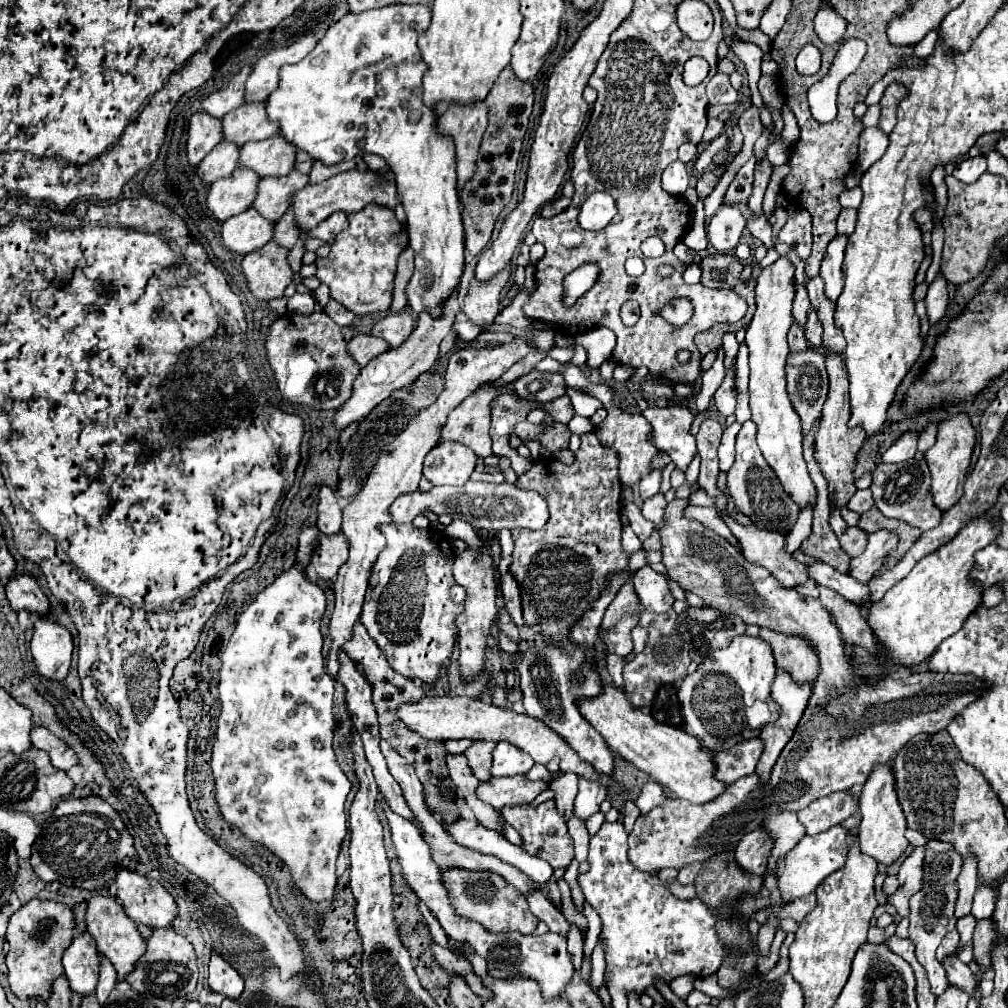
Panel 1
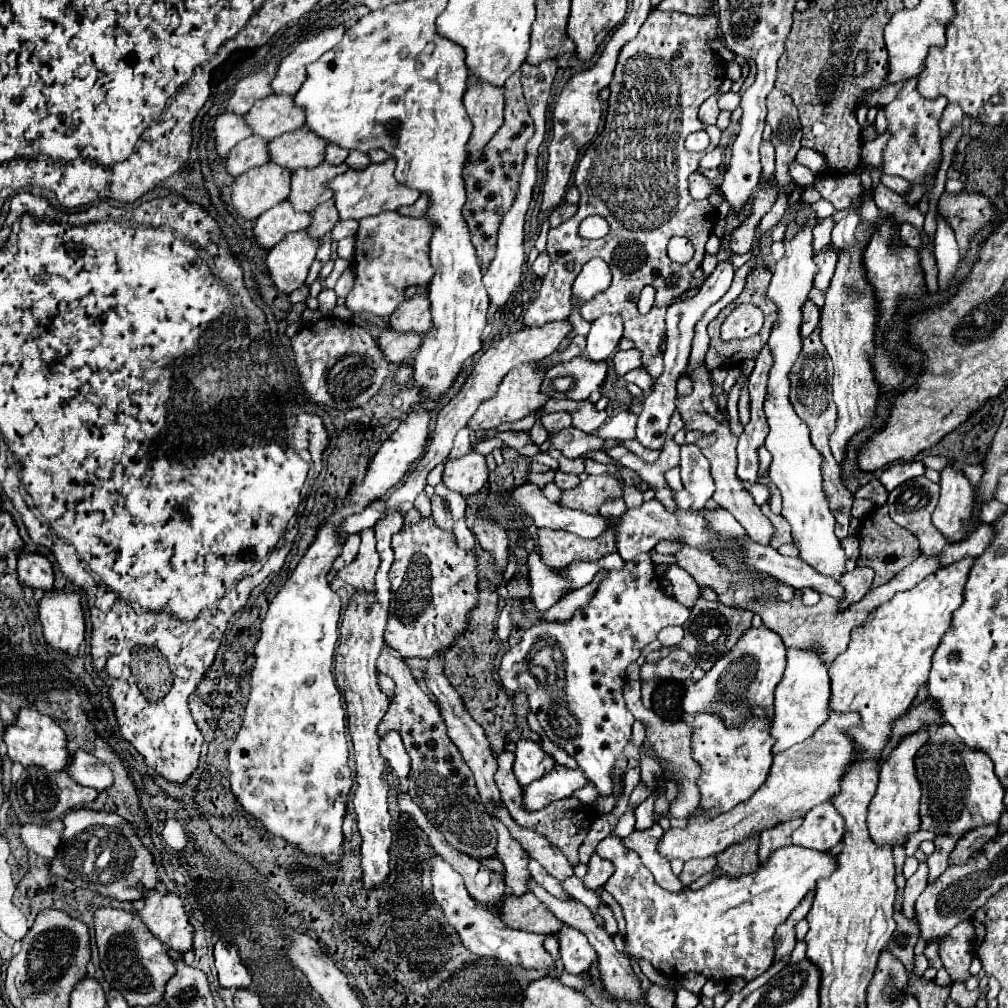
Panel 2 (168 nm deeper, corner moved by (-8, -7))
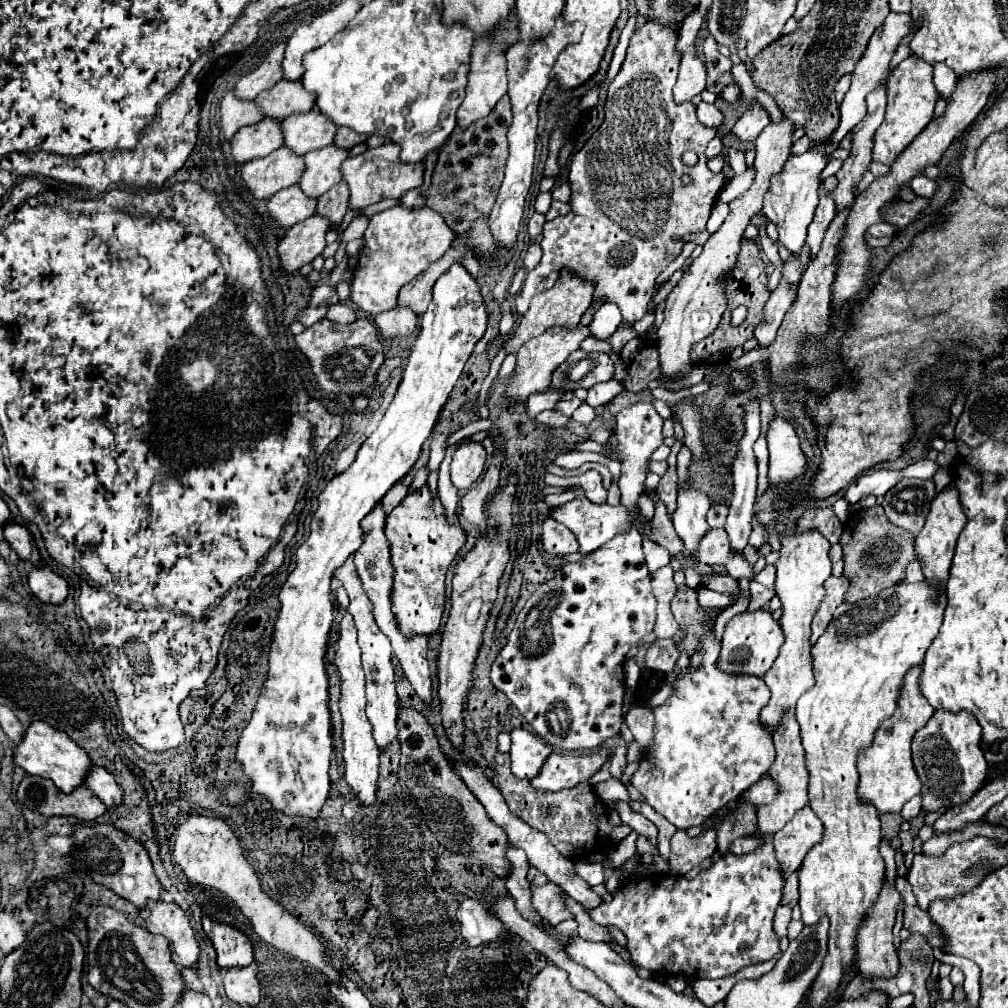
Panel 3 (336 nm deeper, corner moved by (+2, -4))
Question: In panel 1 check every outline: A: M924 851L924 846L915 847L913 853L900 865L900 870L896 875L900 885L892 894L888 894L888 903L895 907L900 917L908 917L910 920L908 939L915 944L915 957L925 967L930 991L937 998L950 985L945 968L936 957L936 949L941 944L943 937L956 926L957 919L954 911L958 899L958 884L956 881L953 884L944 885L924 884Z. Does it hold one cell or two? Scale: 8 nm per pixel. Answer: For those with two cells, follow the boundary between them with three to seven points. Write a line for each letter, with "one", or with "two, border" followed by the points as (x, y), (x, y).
A: two, border (923, 883), (908, 899), (908, 916)

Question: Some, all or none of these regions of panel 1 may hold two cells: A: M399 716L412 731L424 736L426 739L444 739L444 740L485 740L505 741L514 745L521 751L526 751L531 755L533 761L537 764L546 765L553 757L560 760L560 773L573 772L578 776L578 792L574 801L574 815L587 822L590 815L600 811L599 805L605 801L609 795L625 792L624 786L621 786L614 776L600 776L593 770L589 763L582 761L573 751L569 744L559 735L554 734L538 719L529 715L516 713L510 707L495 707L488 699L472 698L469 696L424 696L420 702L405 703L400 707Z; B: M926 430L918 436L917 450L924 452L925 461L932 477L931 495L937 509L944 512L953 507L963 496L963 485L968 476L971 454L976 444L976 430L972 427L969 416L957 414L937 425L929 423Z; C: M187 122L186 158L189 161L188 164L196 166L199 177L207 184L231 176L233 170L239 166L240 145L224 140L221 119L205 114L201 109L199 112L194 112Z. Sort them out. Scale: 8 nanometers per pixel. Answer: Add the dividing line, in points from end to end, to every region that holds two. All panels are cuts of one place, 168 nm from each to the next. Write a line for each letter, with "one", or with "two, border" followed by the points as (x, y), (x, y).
A: two, border (578, 778), (582, 775), (590, 779), (602, 781), (609, 794)
B: two, border (938, 425), (934, 443), (924, 452)
C: two, border (224, 140), (221, 140), (196, 166)

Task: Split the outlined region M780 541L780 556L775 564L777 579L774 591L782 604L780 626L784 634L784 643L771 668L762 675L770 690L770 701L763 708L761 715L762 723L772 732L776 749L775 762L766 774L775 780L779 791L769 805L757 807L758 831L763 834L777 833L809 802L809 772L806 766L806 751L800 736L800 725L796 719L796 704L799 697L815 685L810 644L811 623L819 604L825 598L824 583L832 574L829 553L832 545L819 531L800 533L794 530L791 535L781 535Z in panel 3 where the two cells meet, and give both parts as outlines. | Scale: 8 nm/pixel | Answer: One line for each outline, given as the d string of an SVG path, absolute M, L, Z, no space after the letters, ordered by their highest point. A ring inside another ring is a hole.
M794 530L791 535L781 535L780 541L780 556L775 564L777 579L774 591L782 604L783 615L780 626L784 634L784 643L771 668L762 675L770 690L770 701L762 710L761 721L771 732L775 732L778 728L783 712L796 706L799 697L815 685L810 644L811 623L819 604L825 598L824 583L832 574L829 553L832 545L819 531L800 533Z
M796 706L784 711L779 726L772 732L773 741L776 749L776 759L770 771L766 773L775 780L778 794L769 805L757 807L758 831L763 834L774 834L781 830L788 821L791 821L795 813L808 805L808 779L809 772L806 766L806 751L802 745L800 736L800 725L796 719Z

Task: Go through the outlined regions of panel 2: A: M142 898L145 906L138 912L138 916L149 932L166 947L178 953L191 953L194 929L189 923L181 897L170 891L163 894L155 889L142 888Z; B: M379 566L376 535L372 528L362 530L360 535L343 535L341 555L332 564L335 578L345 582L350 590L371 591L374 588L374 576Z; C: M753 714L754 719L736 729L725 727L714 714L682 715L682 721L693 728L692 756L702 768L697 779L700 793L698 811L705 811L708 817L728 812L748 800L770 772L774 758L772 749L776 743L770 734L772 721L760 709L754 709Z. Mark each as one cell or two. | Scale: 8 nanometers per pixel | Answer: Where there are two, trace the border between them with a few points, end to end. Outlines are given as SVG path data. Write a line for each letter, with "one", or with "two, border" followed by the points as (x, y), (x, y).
A: one
B: two, border (360, 535), (355, 556), (348, 564), (335, 571)
C: one

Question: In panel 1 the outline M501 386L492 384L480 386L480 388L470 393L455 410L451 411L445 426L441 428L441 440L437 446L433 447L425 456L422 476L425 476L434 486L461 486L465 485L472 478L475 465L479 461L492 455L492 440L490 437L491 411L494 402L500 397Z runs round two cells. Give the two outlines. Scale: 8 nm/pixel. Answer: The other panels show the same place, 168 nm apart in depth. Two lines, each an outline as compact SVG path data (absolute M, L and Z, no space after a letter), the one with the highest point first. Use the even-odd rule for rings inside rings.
M480 386L470 393L455 410L451 411L441 428L441 440L465 444L481 460L492 455L490 437L491 411L500 397L501 386Z
M439 442L425 456L422 476L434 486L461 486L472 478L480 459L465 444Z

